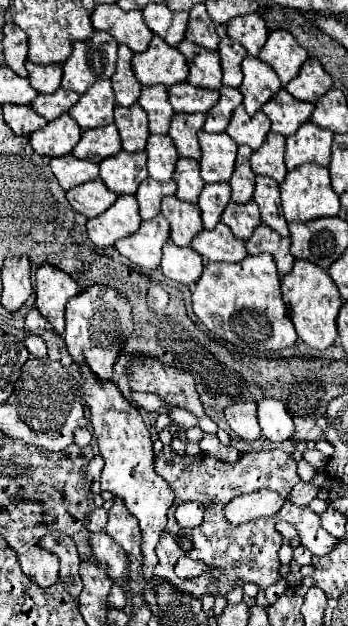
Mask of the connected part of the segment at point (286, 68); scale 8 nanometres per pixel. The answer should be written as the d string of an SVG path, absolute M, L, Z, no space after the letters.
M274 30L270 32L268 42L264 44L258 58L270 64L280 76L282 86L286 86L294 76L298 76L302 64L308 58L308 52L286 30Z

